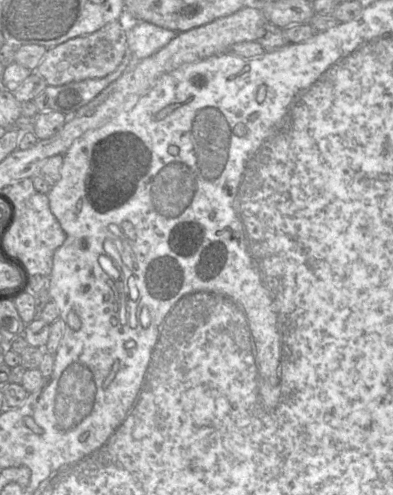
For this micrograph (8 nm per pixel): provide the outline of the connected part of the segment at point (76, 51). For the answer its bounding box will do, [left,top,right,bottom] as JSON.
[35,20,126,86]

